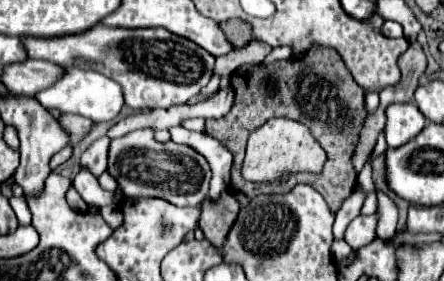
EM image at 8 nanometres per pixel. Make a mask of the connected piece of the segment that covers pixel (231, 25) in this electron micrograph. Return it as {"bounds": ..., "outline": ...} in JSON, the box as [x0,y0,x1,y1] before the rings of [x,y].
{"bounds":[222,21,252,49],"outline":[[[228,21],[228,23],[222,23],[222,29],[224,29],[224,31],[226,31],[226,35],[232,39],[232,45],[234,45],[236,49],[244,47],[244,45],[252,39],[250,29],[248,29],[246,25],[238,23],[238,21]]]}

